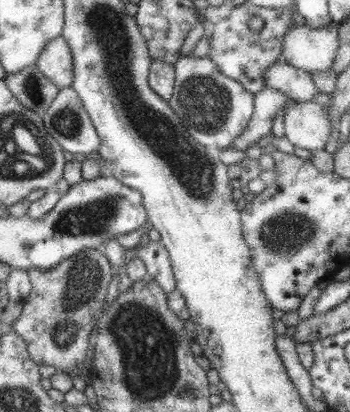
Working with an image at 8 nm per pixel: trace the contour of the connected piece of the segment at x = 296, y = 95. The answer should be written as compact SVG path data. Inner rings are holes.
M282 59L267 66L263 81L265 91L276 90L286 95L290 102L308 102L318 94L311 74L300 68L294 68Z

